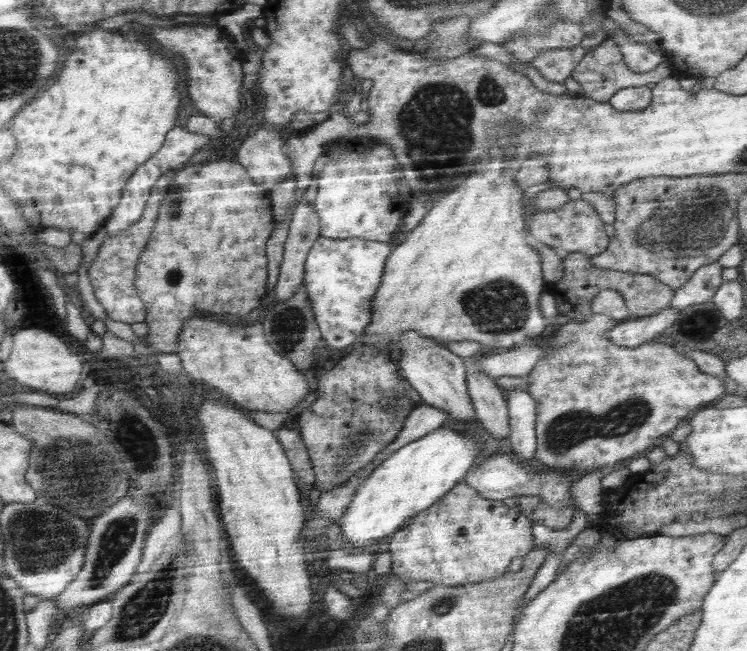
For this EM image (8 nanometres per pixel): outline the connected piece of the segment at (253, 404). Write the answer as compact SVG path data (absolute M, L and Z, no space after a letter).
M190 318L178 334L183 374L219 389L225 399L247 411L290 412L312 390L302 371L269 345L261 320L249 326L230 326L204 318Z

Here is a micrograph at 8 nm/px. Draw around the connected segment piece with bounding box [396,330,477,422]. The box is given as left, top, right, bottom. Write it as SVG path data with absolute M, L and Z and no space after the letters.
M418 331L402 333L399 344L401 350L396 355L397 363L405 380L418 391L423 402L444 409L448 417L454 420L475 421L477 414L469 396L465 359L452 353L446 343L434 341L432 337L426 337Z

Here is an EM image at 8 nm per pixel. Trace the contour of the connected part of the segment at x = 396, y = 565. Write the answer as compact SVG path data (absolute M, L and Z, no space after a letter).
M462 482L455 486L452 492L445 494L436 505L429 506L422 513L418 513L412 517L412 524L408 524L406 527L401 527L394 533L390 543L388 543L388 550L391 554L391 570L394 572L394 576L398 579L412 579L413 581L430 581L434 585L444 586L465 586L466 584L477 584L484 580L492 580L505 574L510 567L510 563L516 558L516 556L524 557L534 548L534 536L529 516L520 514L517 507L508 508L501 500L488 500L484 498L476 489L470 487L470 485Z

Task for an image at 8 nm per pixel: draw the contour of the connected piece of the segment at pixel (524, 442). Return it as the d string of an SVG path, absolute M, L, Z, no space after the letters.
M520 388L505 391L509 426L511 427L511 449L516 458L526 466L536 463L537 438L535 433L536 401Z

